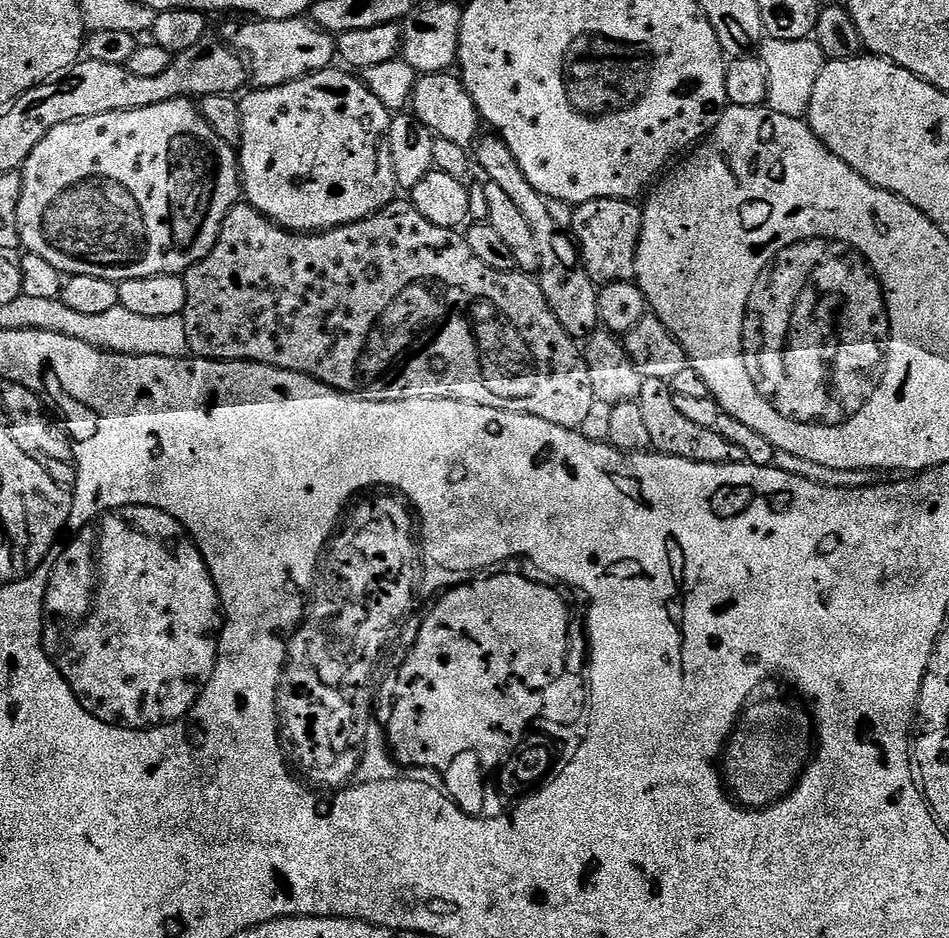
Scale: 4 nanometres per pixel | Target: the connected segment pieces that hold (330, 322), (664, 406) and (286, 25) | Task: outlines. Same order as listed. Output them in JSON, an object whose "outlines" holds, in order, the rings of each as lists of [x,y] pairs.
{"outlines":[[[[397,198],[391,204],[387,204],[382,211],[375,212],[365,220],[359,220],[353,224],[343,224],[340,228],[330,228],[326,232],[290,232],[287,228],[273,224],[267,216],[262,216],[252,204],[236,203],[233,208],[229,208],[226,218],[222,222],[212,252],[206,254],[206,258],[202,258],[183,273],[186,286],[186,306],[182,315],[186,322],[186,342],[189,353],[202,360],[265,364],[271,368],[290,370],[308,376],[312,380],[319,380],[328,388],[338,389],[341,394],[359,396],[366,400],[408,400],[408,352],[426,352],[424,344],[428,344],[432,340],[430,336],[434,330],[434,310],[442,310],[442,302],[456,304],[456,302],[460,302],[460,298],[468,298],[468,300],[472,300],[470,304],[472,304],[474,312],[466,314],[466,324],[468,324],[468,332],[470,332],[476,356],[480,360],[480,362],[476,362],[476,368],[482,376],[484,386],[492,394],[492,396],[488,392],[482,394],[484,406],[527,416],[537,416],[563,428],[578,430],[582,426],[582,422],[586,422],[590,406],[594,406],[596,401],[594,386],[590,386],[590,370],[586,366],[586,358],[577,337],[571,336],[562,326],[562,322],[558,322],[558,318],[554,318],[554,314],[546,302],[546,294],[542,294],[539,283],[531,275],[519,270],[503,272],[486,266],[486,263],[470,250],[465,237],[457,229],[434,226],[434,222],[426,219],[416,209],[415,204],[407,199],[404,200]]],[[[644,378],[638,403],[642,410],[642,419],[650,434],[652,448],[663,456],[686,458],[690,462],[706,462],[707,464],[748,463],[746,454],[739,446],[734,446],[734,442],[726,442],[726,438],[722,438],[722,434],[718,434],[716,429],[697,426],[695,422],[689,422],[680,413],[678,406],[674,406],[674,393],[669,381]]],[[[228,18],[225,20],[228,21],[224,24],[222,39],[228,47],[246,54],[250,80],[256,88],[273,88],[289,84],[292,80],[301,80],[309,72],[321,72],[323,68],[333,67],[337,59],[338,53],[333,33],[323,32],[307,19]]]]}

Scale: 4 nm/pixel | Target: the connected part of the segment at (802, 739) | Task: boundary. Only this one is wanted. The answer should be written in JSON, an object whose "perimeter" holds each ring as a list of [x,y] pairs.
{"perimeter":[[[784,700],[753,703],[745,709],[737,728],[729,737],[722,757],[722,772],[727,789],[737,803],[752,809],[755,805],[782,794],[806,756],[806,718],[792,710]]]}

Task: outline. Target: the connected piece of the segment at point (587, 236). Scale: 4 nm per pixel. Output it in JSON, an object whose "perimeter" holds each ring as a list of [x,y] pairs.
{"perimeter":[[[598,198],[575,205],[571,235],[574,237],[585,270],[597,285],[635,281],[636,255],[642,234],[644,214],[641,205],[614,198]]]}

